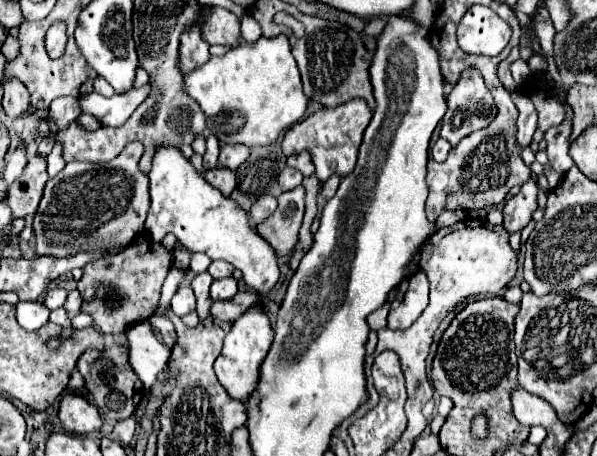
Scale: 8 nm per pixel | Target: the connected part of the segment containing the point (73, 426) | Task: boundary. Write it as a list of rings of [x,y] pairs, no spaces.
[[[66,394],[60,400],[58,418],[62,422],[62,428],[70,434],[90,434],[102,426],[102,418],[96,406],[92,406],[80,394]]]

